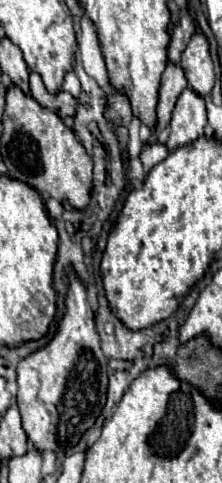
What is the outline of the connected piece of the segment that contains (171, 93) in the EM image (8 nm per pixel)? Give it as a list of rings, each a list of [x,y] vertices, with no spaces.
[[[168,63],[164,75],[162,75],[162,83],[160,83],[160,99],[158,99],[158,125],[156,125],[156,133],[160,133],[172,117],[172,109],[176,105],[178,95],[186,89],[188,81],[184,79],[184,71],[178,63]]]

